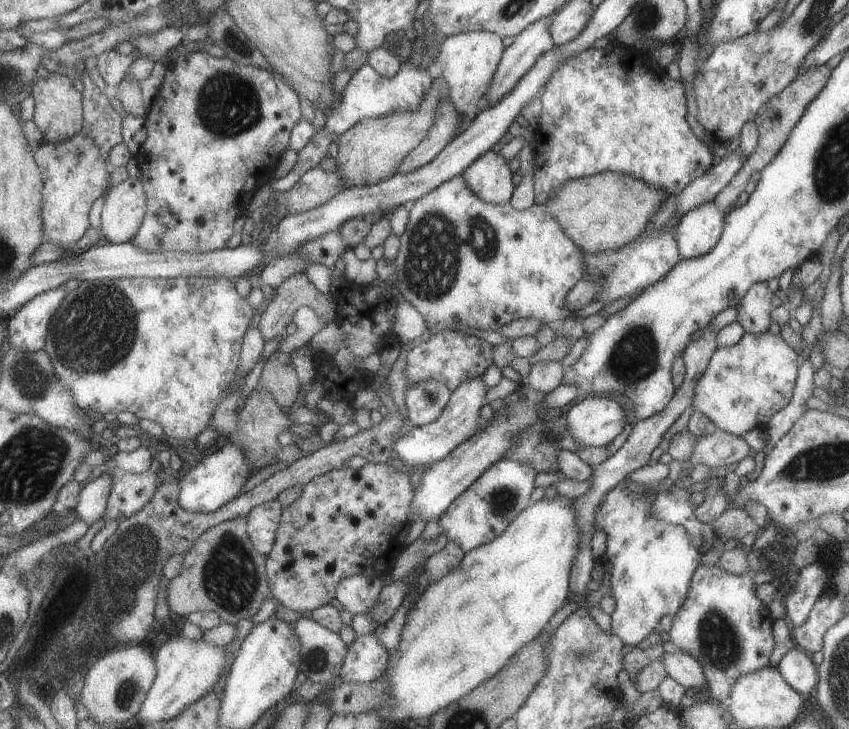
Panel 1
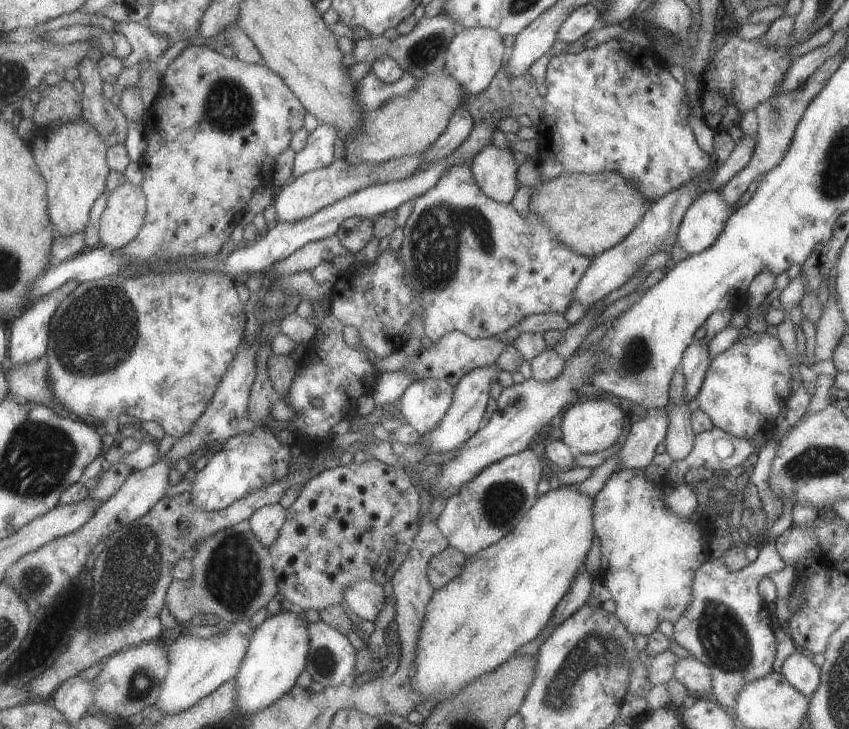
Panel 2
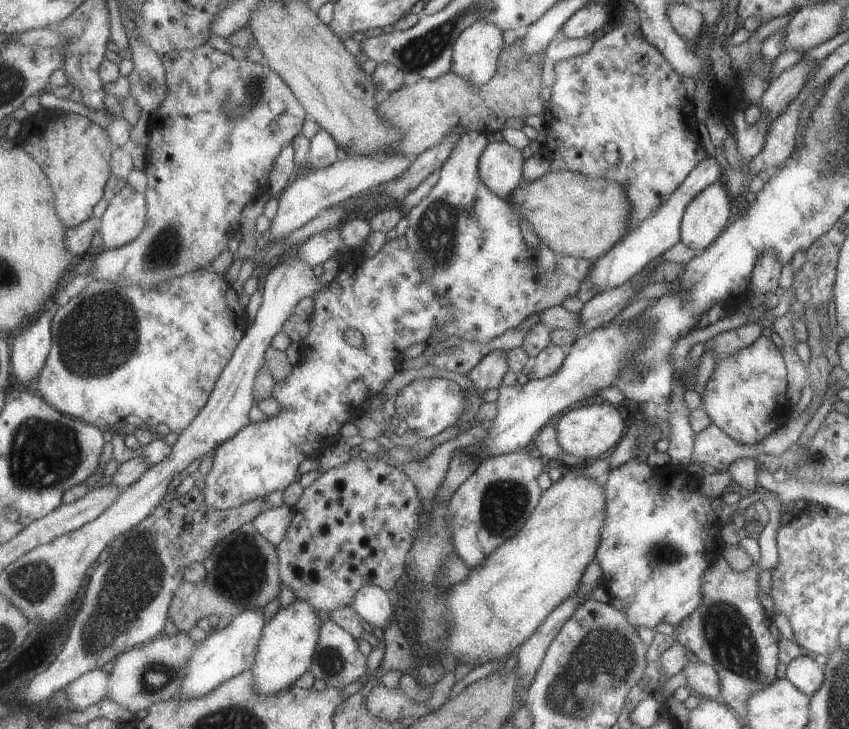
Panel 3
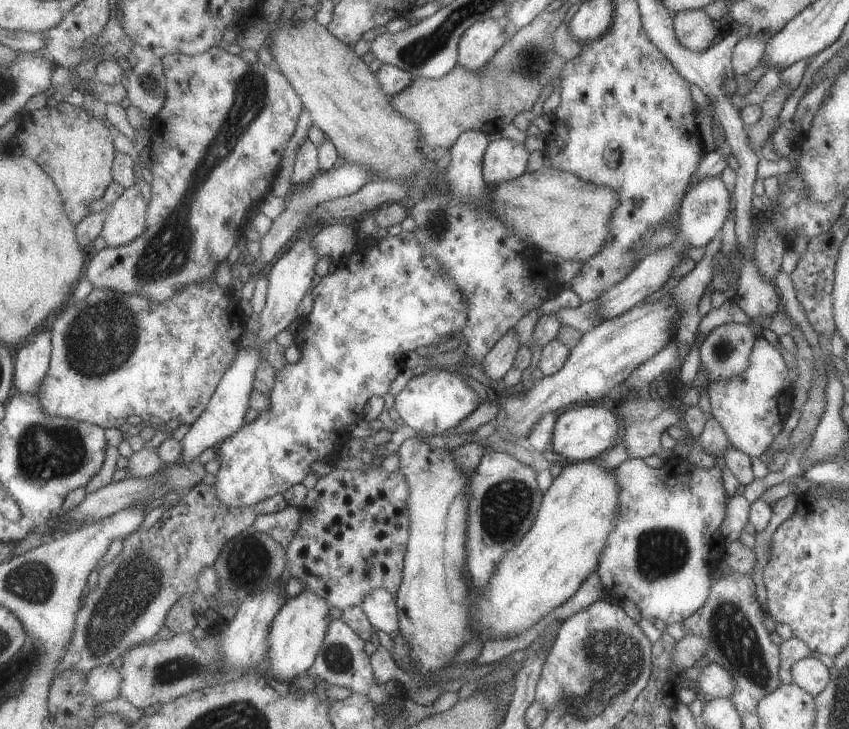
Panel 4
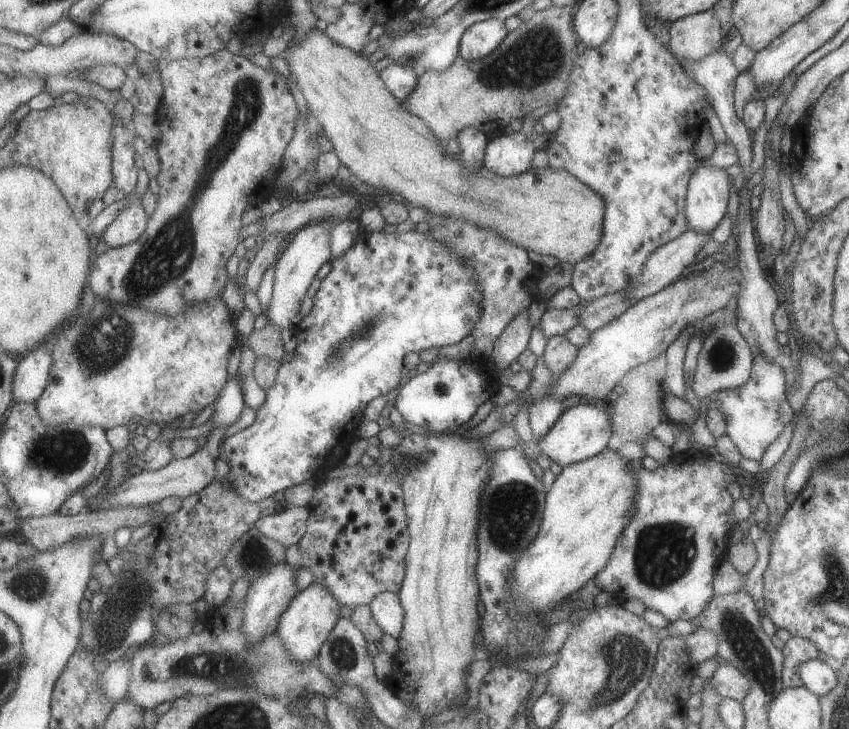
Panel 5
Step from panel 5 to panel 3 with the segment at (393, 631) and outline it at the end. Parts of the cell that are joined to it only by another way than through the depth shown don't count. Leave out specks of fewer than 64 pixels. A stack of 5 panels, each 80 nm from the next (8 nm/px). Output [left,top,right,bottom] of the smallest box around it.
[351,585,394,631]

